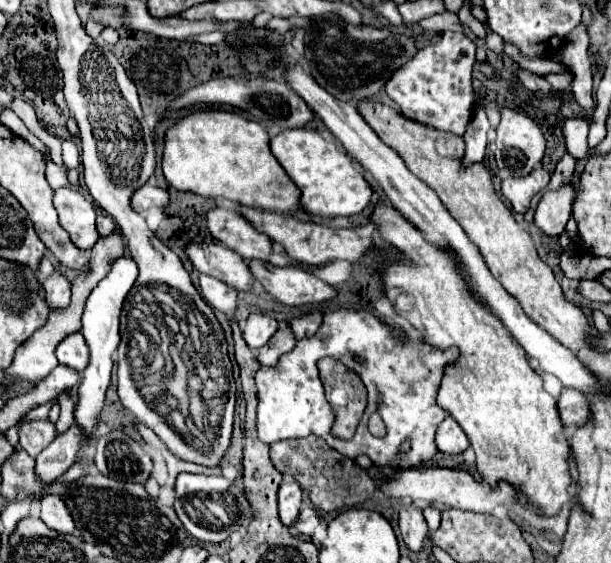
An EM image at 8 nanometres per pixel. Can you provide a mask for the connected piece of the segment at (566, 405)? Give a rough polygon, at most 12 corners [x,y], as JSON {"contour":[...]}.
{"contour":[[563,389],[557,407],[565,427],[585,425],[591,417],[589,397]]}

